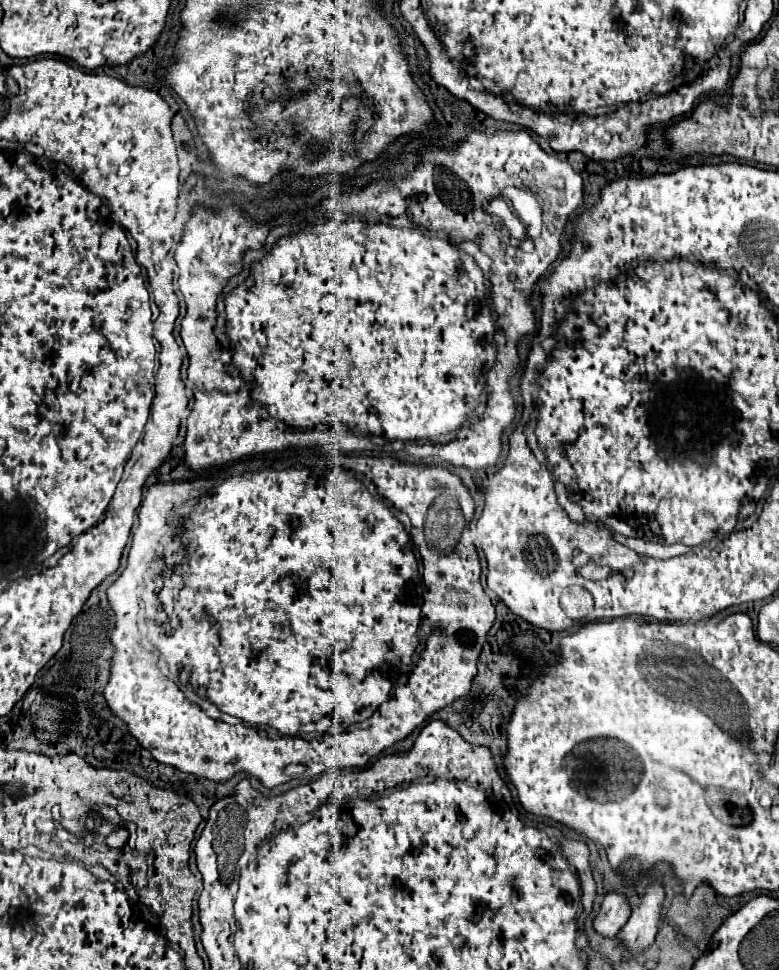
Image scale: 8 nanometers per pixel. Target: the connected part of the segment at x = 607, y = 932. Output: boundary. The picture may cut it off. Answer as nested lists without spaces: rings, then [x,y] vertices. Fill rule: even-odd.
[[[611,889],[603,899],[601,911],[595,917],[593,927],[597,933],[601,933],[605,937],[613,937],[625,925],[629,915],[631,915],[631,905],[627,901],[627,895],[623,891]]]

